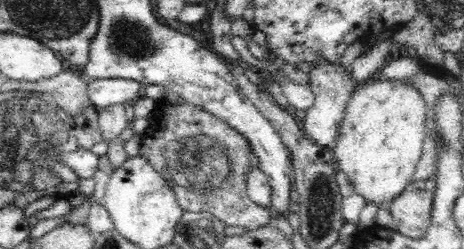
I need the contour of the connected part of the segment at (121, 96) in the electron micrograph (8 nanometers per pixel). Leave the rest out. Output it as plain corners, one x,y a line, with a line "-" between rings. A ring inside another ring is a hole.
117,78
91,79
88,86
90,103
98,109
135,101
142,91
141,83

